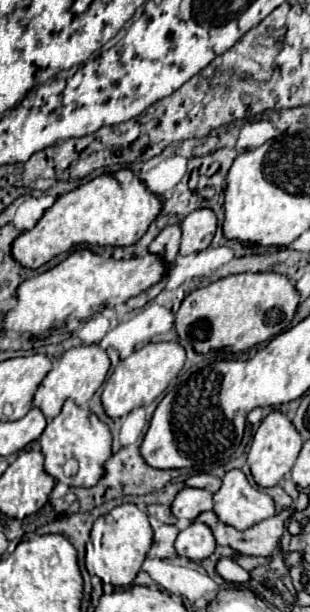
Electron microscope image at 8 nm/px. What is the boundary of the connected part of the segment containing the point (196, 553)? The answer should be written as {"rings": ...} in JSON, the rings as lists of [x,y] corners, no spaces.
{"rings":[[[192,522],[188,528],[184,528],[176,542],[174,542],[176,554],[182,558],[190,558],[190,560],[206,560],[208,556],[214,554],[216,548],[216,540],[212,530],[202,524],[202,522]]]}

